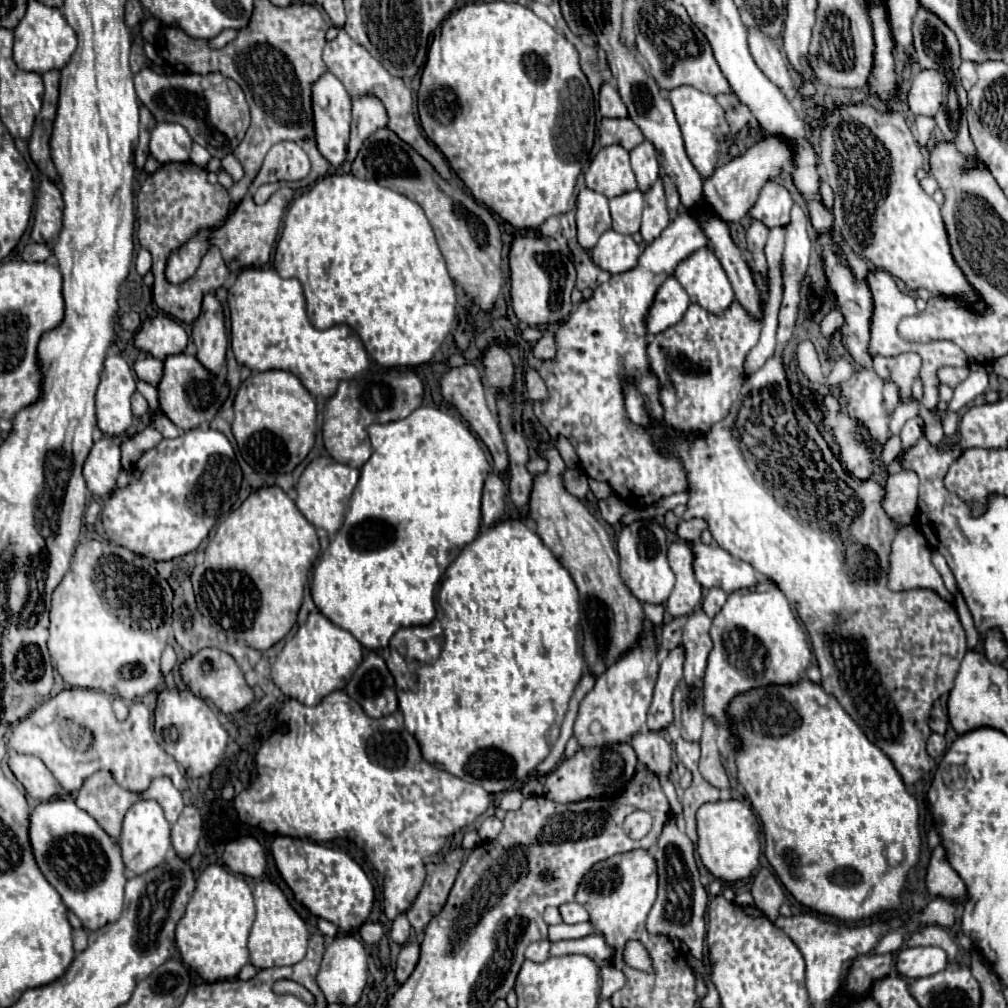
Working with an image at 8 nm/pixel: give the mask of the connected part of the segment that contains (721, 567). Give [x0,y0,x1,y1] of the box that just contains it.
[690,541,756,593]

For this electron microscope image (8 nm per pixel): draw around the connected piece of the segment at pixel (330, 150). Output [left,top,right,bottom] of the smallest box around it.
[312,73,352,167]

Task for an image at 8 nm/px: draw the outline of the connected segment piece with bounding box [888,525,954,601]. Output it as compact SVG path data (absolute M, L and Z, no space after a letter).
M904 525L898 529L898 537L892 543L890 555L890 589L914 589L930 587L946 601L954 601L952 593L944 587L944 581L928 557L928 543L916 525Z

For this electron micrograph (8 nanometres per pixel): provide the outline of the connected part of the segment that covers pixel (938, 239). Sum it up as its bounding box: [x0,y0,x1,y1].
[820,105,986,315]

